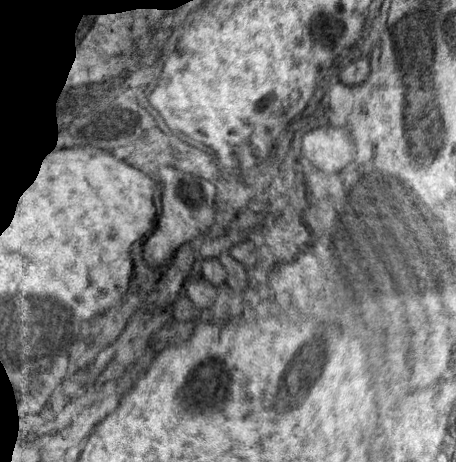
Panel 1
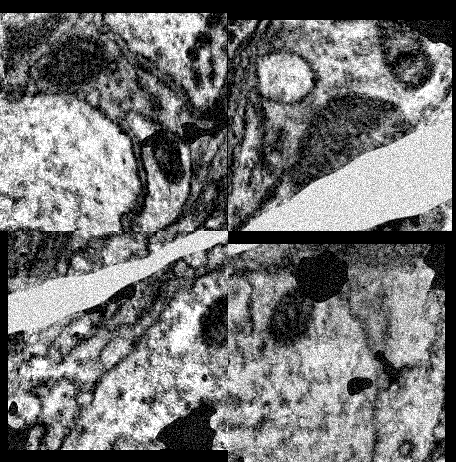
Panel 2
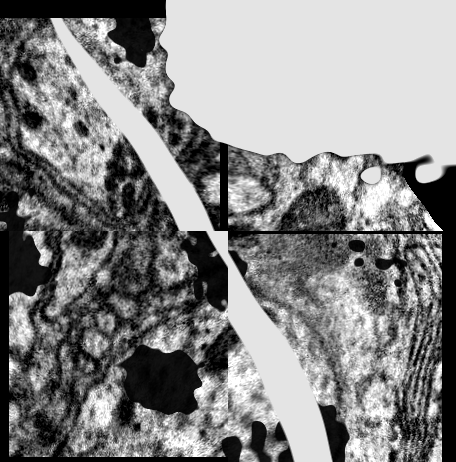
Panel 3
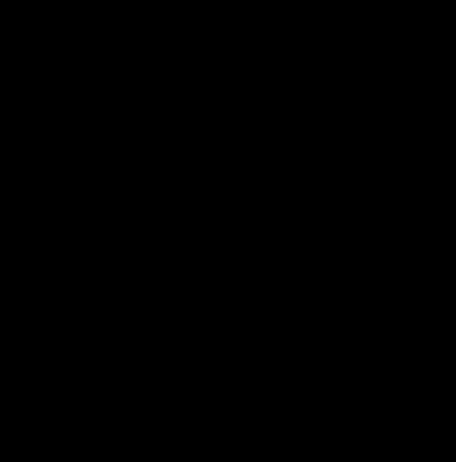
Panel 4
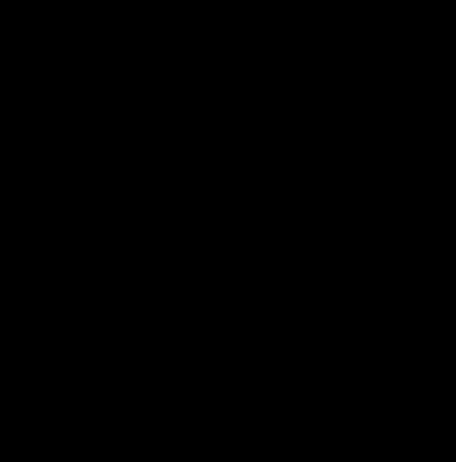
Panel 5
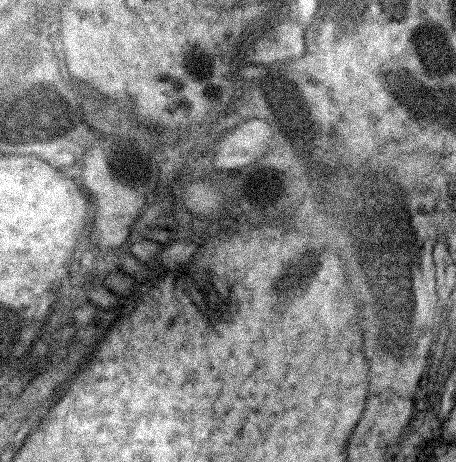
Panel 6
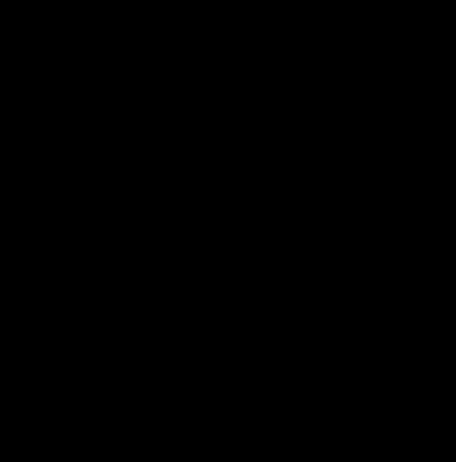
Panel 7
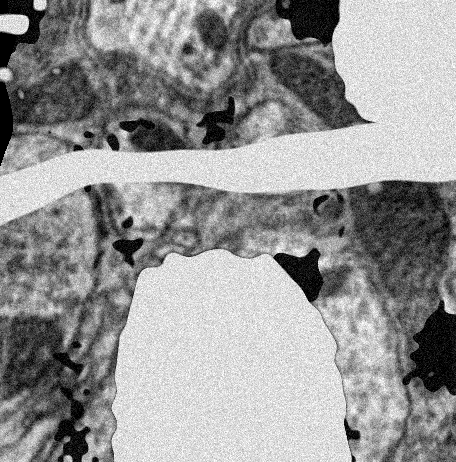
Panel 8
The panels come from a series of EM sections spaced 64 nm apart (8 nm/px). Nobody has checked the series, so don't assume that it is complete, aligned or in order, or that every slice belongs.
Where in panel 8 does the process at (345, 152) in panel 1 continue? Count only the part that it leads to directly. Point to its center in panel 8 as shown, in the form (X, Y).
(264, 124)

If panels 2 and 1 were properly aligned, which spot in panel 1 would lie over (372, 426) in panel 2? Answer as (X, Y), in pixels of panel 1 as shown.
(373, 455)

